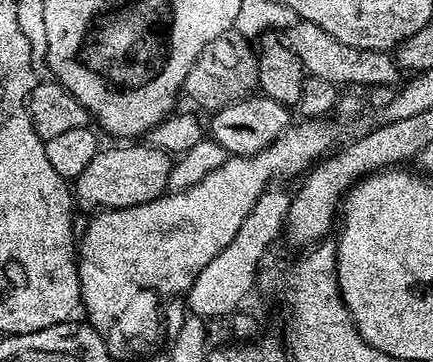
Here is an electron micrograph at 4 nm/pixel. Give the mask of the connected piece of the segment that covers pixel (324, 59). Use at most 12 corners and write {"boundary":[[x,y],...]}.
{"boundary":[[299,20],[286,43],[305,74],[343,85],[392,85],[391,52],[338,43]]}

